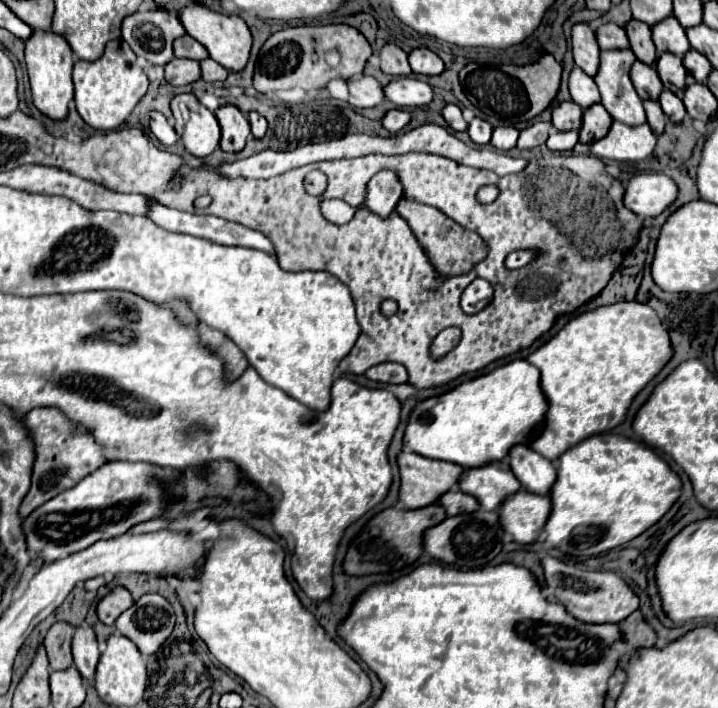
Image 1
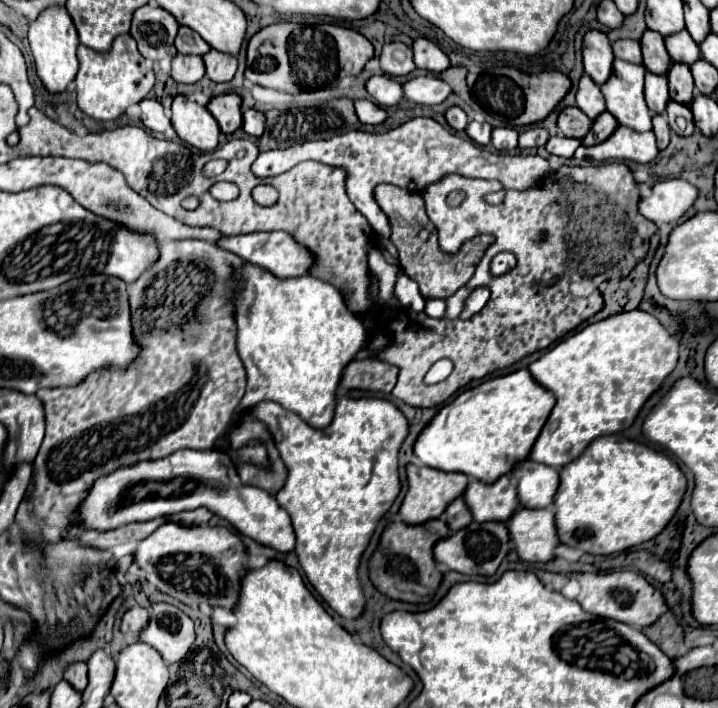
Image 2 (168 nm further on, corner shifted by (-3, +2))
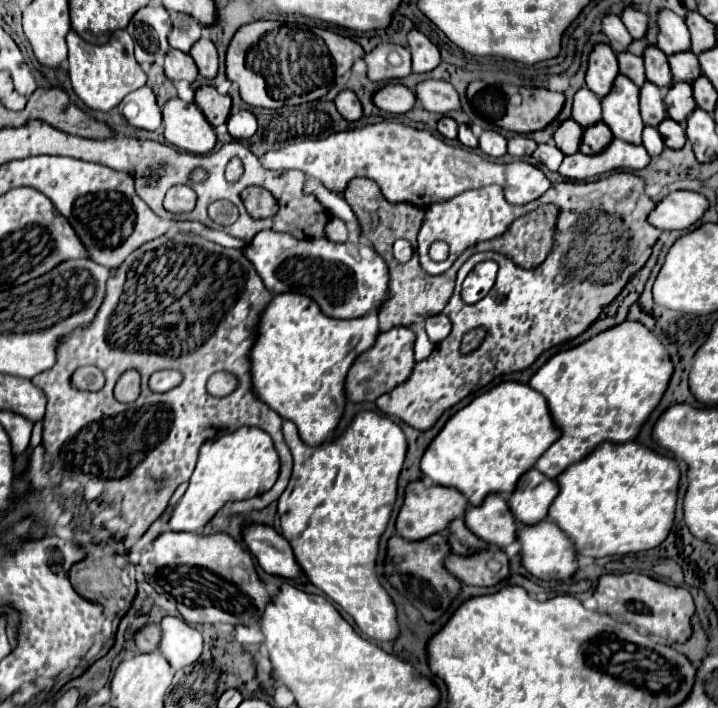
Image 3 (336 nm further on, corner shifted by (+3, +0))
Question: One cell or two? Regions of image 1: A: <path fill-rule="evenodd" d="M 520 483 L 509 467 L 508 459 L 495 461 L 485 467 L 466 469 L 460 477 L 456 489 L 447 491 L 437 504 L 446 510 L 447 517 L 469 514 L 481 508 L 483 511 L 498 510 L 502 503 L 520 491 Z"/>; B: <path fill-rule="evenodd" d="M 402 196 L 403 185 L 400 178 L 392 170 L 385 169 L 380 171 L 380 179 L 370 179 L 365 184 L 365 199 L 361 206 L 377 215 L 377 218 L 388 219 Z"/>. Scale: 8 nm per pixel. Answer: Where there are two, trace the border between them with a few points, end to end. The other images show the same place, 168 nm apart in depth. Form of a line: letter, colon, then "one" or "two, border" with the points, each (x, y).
A: two, border (456, 489), (470, 494), (479, 507)
B: one

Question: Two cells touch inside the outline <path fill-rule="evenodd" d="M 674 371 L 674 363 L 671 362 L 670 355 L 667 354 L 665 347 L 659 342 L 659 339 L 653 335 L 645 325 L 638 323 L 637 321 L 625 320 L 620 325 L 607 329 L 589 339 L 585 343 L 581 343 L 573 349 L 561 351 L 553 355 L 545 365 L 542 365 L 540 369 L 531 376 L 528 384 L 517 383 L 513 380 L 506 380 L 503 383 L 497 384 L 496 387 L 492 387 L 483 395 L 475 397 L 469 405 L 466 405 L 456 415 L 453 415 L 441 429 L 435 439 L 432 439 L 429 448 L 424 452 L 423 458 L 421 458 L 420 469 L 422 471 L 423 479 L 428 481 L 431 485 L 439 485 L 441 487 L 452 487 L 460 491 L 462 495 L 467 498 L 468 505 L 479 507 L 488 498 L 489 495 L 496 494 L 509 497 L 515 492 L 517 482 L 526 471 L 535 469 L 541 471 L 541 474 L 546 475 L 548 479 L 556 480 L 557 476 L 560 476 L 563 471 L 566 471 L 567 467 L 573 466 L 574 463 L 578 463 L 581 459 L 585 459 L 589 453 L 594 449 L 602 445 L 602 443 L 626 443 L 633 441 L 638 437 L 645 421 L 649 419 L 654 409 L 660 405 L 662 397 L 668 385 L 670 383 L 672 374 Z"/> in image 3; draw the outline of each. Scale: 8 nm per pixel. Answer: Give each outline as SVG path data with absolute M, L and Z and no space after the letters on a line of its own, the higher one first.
M625 320L573 349L553 355L531 376L528 384L545 397L553 422L561 430L561 437L539 457L534 469L541 471L548 479L556 480L567 467L585 459L602 443L621 444L635 440L645 421L660 405L673 371L674 363L665 347L645 325L637 321Z
M513 380L475 397L446 423L421 458L423 479L457 489L475 507L492 494L511 496L519 478L561 437L545 397L529 384Z

